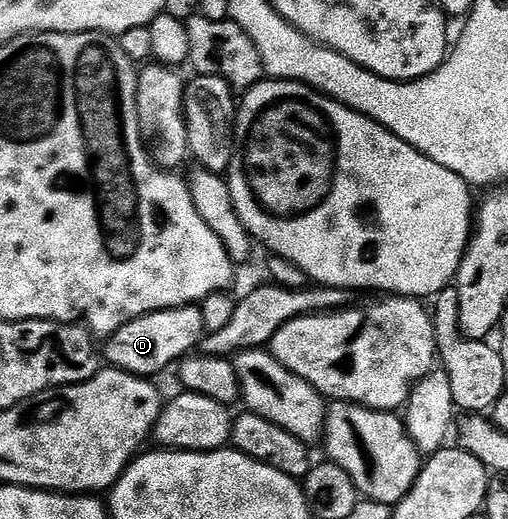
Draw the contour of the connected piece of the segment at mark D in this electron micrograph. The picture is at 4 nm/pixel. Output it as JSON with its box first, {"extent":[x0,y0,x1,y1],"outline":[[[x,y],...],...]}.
{"extent":[102,304,206,378],"outline":[[[188,304],[185,308],[167,308],[126,322],[107,337],[105,344],[108,345],[103,345],[102,352],[107,363],[135,376],[156,378],[159,372],[166,371],[168,367],[171,369],[177,362],[197,351],[206,335],[202,309],[195,304]]]}

